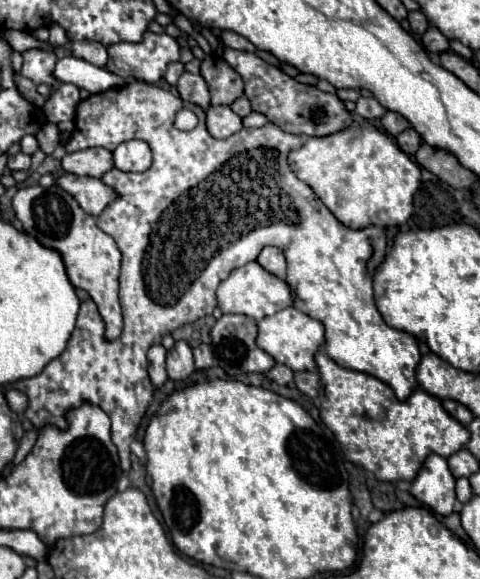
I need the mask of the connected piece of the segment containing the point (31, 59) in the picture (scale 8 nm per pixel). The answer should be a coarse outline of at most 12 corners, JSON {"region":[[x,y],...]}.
{"region":[[52,50],[22,52],[20,74],[58,88],[52,78],[56,56]]}

